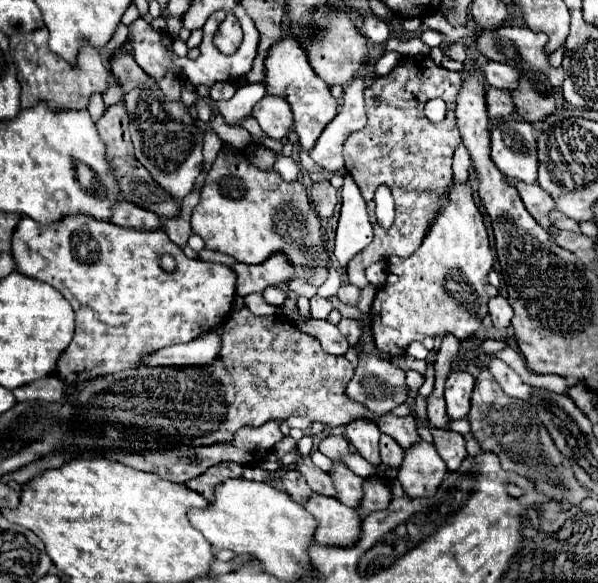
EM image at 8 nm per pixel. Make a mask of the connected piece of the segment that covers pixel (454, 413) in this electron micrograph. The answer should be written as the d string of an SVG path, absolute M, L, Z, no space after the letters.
M451 371L445 381L445 401L447 401L447 415L451 419L467 417L469 403L471 403L471 391L473 391L475 379L467 371Z

